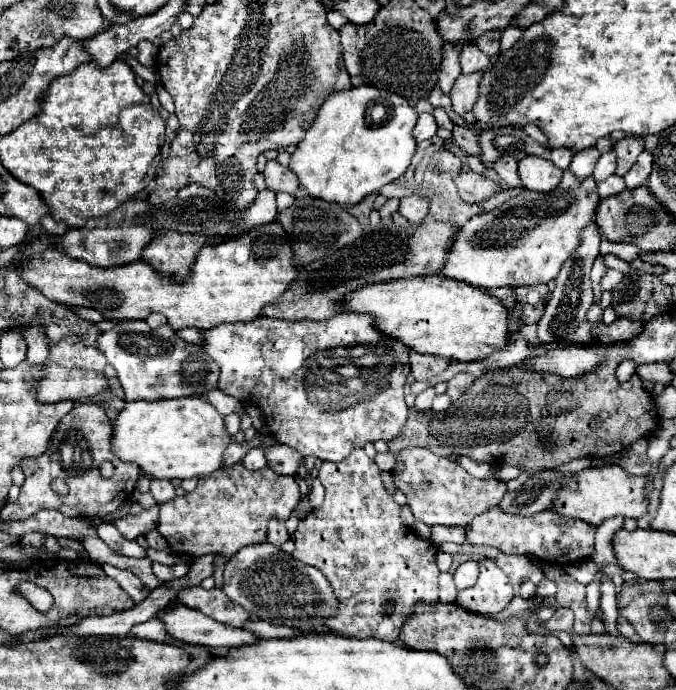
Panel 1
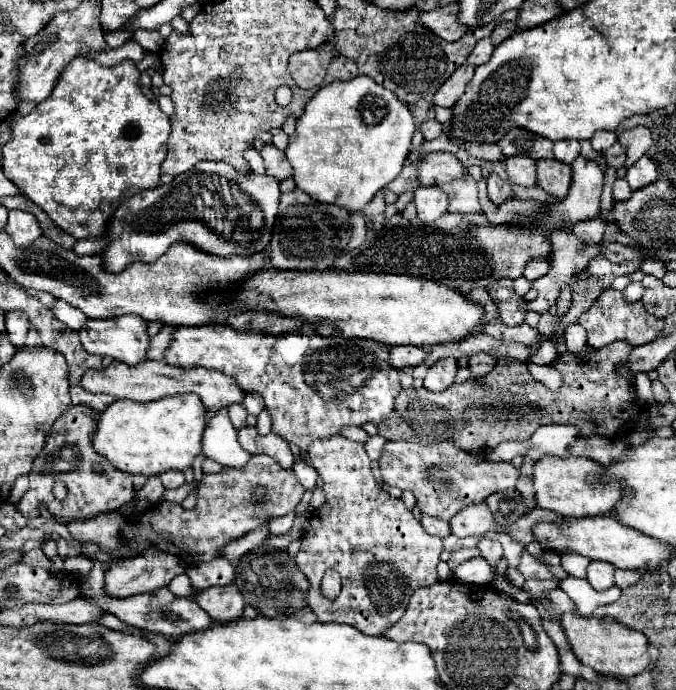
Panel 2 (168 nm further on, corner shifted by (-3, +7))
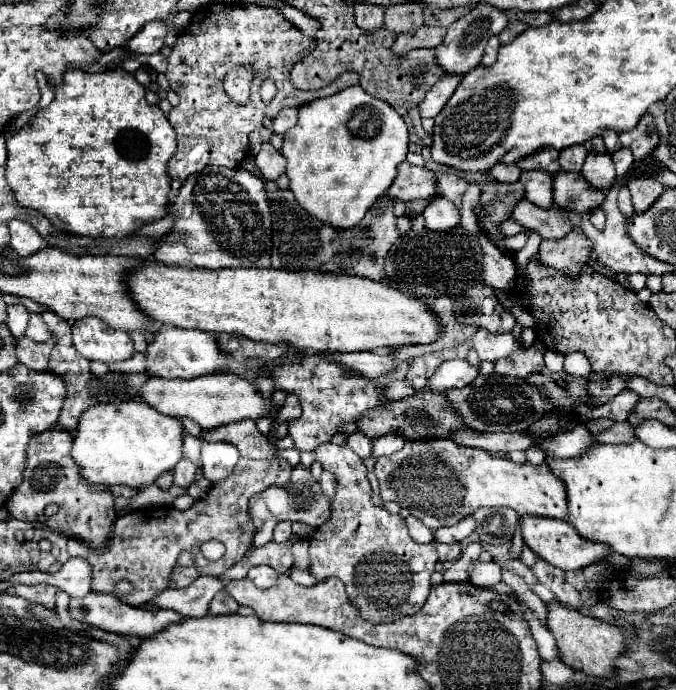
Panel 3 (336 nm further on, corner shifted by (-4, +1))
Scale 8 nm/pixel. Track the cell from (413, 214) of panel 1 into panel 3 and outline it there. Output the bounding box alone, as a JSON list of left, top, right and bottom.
[422,197,460,231]

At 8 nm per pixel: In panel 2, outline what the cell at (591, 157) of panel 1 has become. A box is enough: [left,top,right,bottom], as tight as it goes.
[591,131,617,151]

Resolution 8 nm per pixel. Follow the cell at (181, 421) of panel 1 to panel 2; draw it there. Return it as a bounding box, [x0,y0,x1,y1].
[93,395,207,475]

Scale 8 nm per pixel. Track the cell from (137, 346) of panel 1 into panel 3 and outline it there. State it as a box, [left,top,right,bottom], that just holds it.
[72,319,134,363]

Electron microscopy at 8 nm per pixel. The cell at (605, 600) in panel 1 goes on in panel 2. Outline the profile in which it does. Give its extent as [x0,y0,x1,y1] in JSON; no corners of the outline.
[587,561,615,591]

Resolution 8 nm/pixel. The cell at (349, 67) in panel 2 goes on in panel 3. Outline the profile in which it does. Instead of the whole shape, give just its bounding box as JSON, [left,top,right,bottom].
[166,3,358,179]

